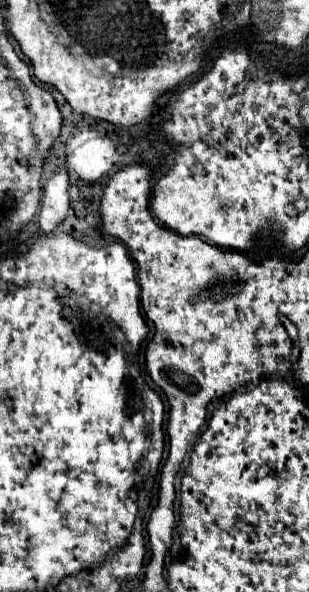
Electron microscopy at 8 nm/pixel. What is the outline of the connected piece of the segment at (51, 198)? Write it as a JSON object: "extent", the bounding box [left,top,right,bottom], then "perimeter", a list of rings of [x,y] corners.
{"extent":[38,169,70,235],"perimeter":[[[62,169],[62,171],[56,171],[44,185],[42,209],[40,209],[40,215],[38,215],[40,233],[48,235],[60,223],[64,223],[66,217],[68,217],[68,207],[70,207],[68,175],[66,175],[66,169]]]}

